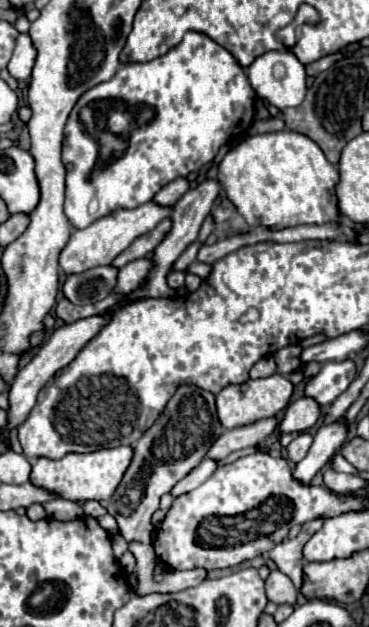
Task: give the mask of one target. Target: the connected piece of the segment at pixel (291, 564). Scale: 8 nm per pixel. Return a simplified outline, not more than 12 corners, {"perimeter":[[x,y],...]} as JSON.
{"perimeter":[[322,519],[302,525],[296,539],[278,543],[268,557],[302,585],[302,547],[322,527]]}

